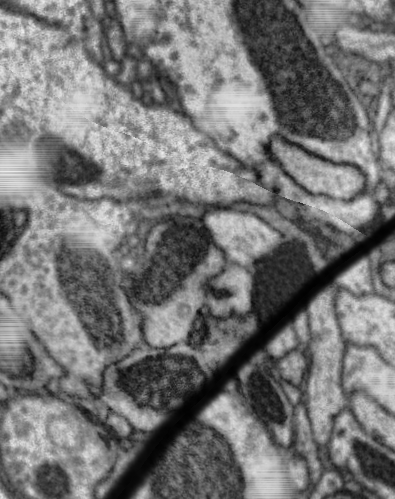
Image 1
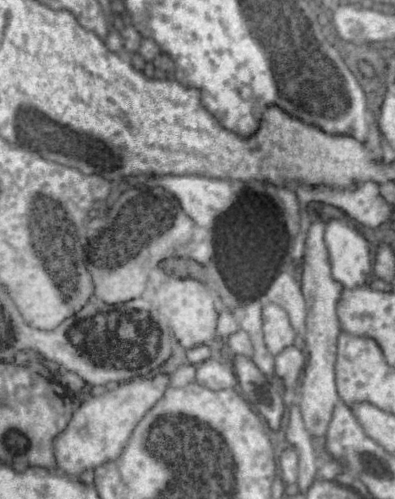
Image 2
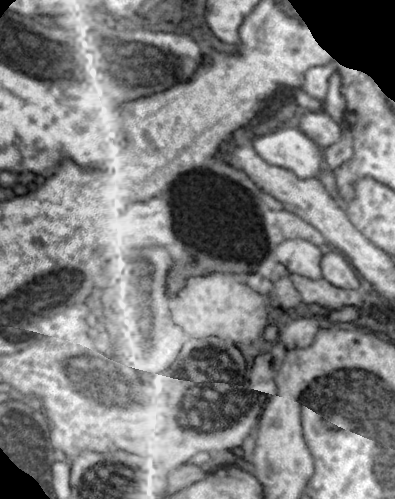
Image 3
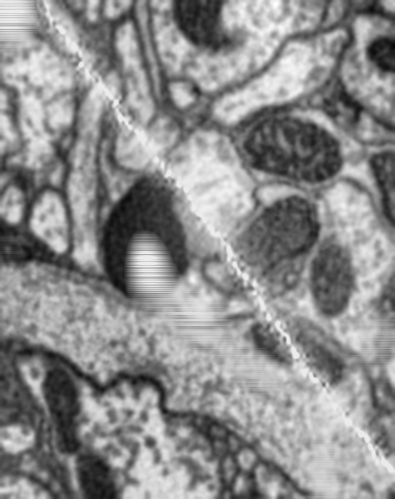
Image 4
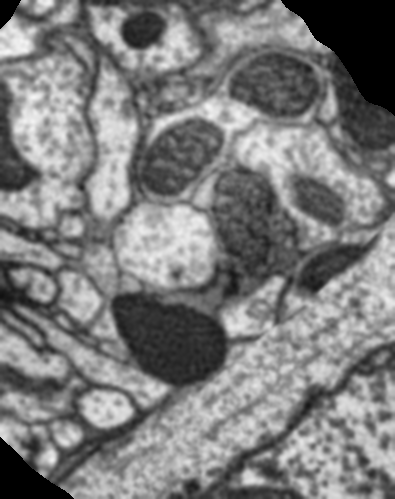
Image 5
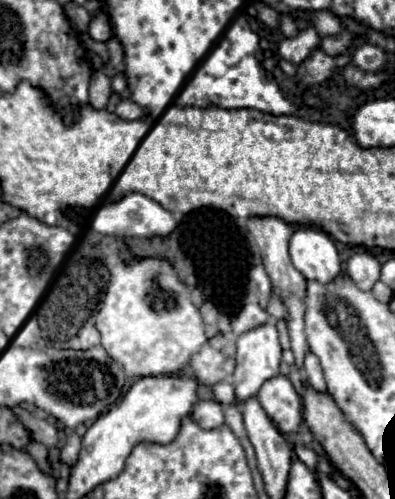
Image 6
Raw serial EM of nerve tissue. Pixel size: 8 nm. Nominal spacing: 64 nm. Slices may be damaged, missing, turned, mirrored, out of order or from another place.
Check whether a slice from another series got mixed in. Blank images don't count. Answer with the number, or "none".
none

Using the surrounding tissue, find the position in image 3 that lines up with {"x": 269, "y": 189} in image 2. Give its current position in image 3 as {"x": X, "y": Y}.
{"x": 193, "y": 170}

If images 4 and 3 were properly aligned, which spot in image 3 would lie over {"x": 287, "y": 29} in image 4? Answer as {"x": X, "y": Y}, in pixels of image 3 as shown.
{"x": 322, "y": 462}

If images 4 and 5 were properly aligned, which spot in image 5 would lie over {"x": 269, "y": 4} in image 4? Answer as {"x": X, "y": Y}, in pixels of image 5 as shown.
{"x": 43, "y": 104}

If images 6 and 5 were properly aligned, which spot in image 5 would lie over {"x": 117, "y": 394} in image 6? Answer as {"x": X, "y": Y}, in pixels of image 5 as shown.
{"x": 141, "y": 174}

